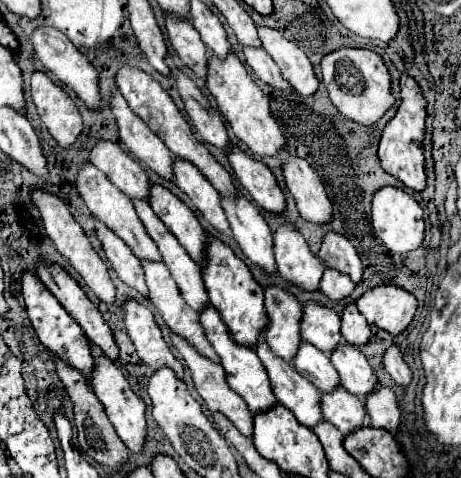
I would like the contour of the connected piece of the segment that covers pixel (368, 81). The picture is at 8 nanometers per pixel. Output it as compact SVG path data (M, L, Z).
M340 49L322 59L322 81L336 109L350 121L370 127L394 105L390 73L380 55L370 49Z

